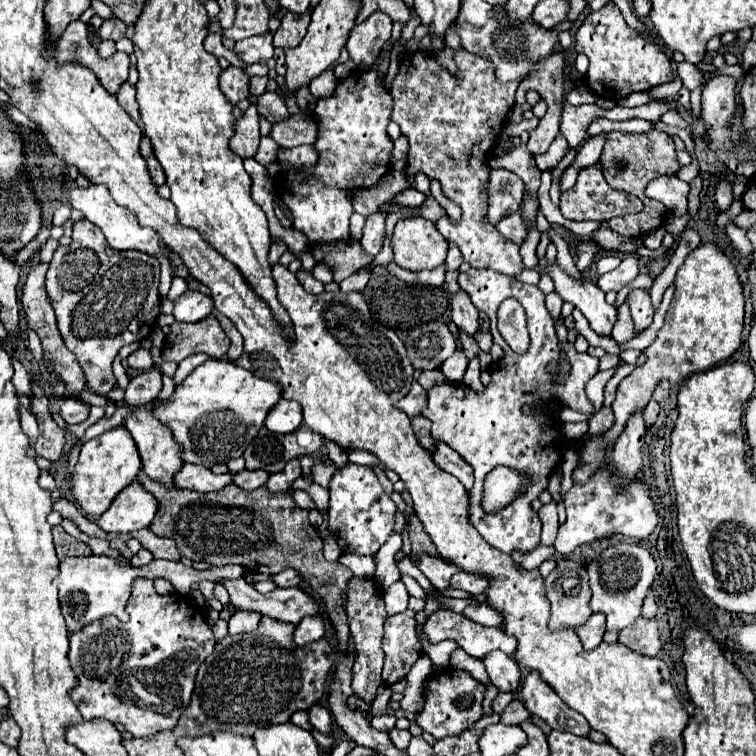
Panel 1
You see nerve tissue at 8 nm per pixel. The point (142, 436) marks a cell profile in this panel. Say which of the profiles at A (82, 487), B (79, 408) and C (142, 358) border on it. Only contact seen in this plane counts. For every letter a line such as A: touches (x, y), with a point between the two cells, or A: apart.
A: touches (135, 444)
B: apart
C: apart

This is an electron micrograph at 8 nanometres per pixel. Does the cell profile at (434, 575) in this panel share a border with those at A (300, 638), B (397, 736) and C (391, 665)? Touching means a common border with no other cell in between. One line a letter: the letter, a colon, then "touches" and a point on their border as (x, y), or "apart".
A: apart
B: apart
C: apart

